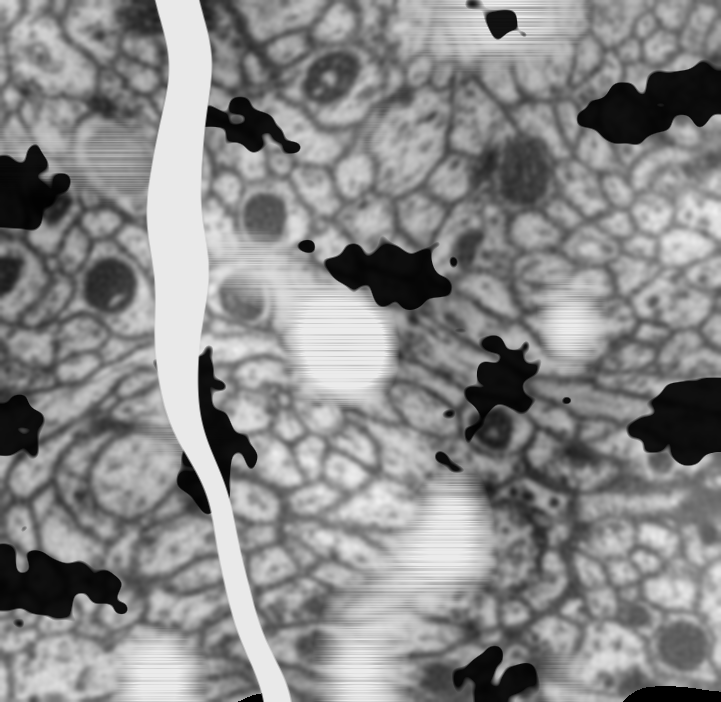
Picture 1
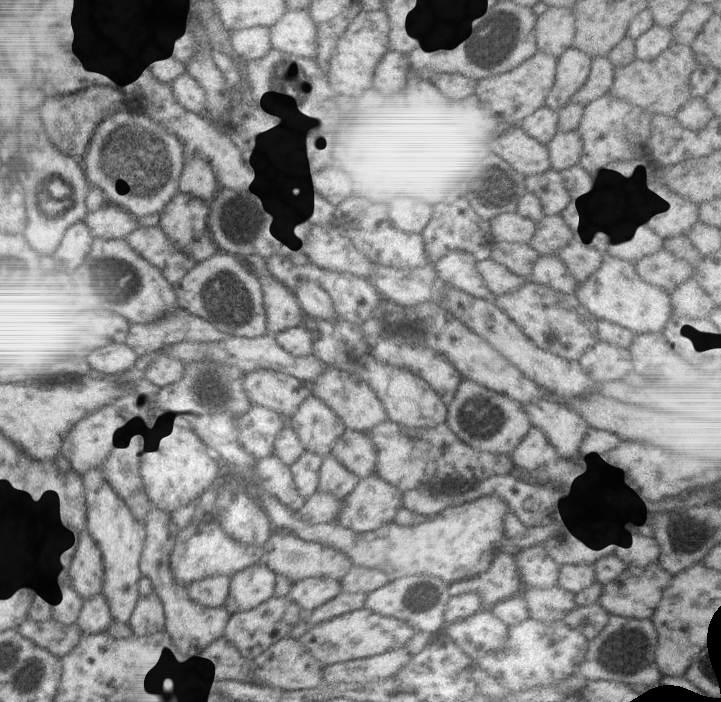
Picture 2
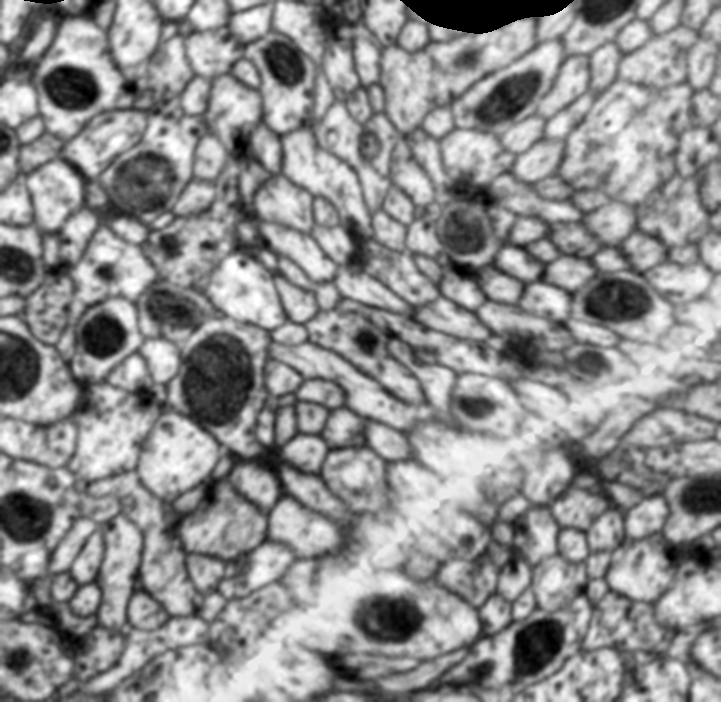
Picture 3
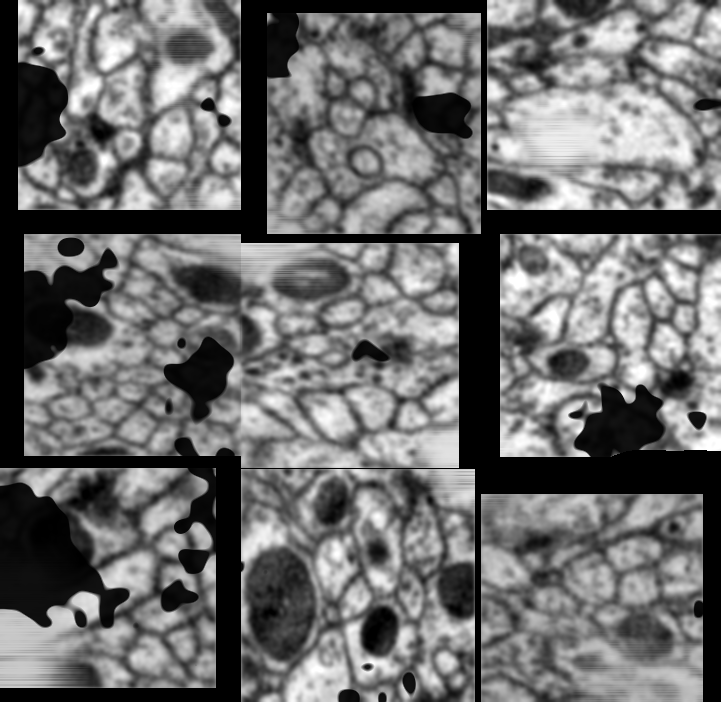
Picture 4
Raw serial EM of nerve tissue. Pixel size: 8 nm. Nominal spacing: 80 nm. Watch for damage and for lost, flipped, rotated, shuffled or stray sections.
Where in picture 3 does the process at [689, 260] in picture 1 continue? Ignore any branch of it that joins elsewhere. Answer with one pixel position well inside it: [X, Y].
[644, 253]

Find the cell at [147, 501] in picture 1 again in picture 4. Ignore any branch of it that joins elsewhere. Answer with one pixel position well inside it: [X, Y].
[319, 688]

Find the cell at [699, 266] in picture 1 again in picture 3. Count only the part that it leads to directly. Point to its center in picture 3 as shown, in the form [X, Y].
[678, 284]

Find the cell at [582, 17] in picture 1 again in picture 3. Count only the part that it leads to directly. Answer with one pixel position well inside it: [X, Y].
[553, 22]

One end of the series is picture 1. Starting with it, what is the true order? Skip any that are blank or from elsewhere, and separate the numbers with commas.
1, 2, 3, 4

